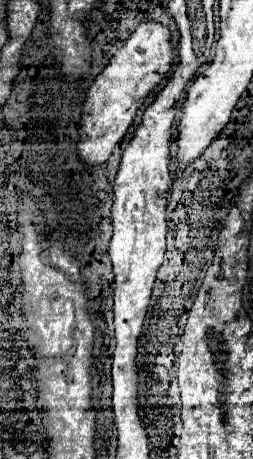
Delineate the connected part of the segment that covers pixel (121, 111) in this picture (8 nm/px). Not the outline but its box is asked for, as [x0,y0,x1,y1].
[78,20,172,164]

